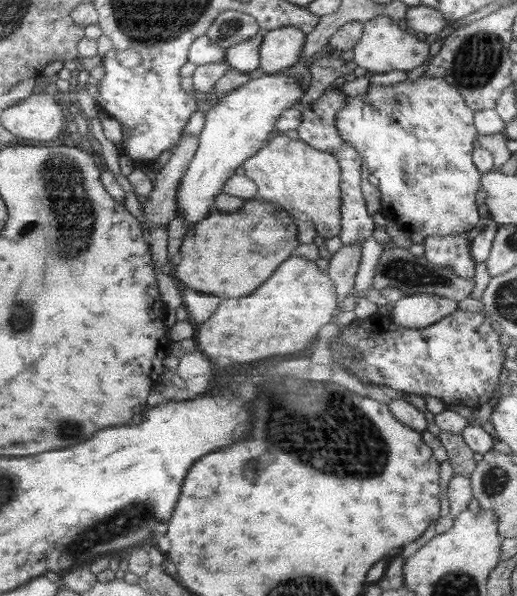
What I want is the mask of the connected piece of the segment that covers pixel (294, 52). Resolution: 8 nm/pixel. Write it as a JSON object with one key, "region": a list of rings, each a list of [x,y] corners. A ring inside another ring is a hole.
{"region":[[[294,26],[263,31],[258,48],[258,72],[269,74],[291,67],[300,58],[304,40],[305,34]]]}

